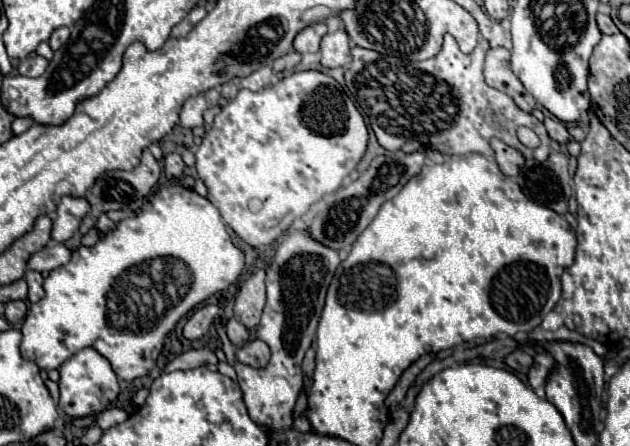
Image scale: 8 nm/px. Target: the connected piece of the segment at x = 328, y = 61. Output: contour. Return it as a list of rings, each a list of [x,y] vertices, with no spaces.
[[[345,30],[325,34],[321,40],[321,64],[325,68],[347,66],[351,62],[349,50],[349,34]]]

